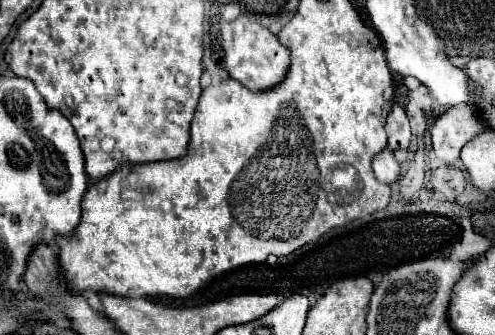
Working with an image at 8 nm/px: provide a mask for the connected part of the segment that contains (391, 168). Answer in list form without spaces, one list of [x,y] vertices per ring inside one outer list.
[[[389,148],[381,150],[373,158],[373,172],[375,172],[375,178],[385,182],[385,184],[391,184],[391,182],[395,182],[399,178],[399,164],[395,162]]]

